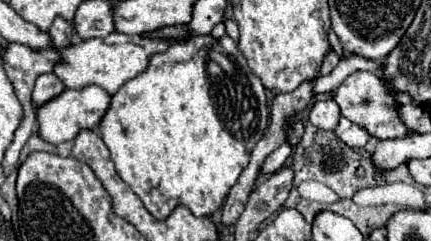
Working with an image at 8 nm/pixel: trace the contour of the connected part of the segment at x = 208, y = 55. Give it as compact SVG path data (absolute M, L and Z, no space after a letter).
M225 34L221 38L195 36L185 44L173 44L165 52L151 56L147 70L125 82L111 98L97 128L123 182L131 186L157 220L163 220L179 204L185 204L195 216L219 210L229 188L249 164L251 150L263 138L267 124L265 88L247 66L237 44Z

